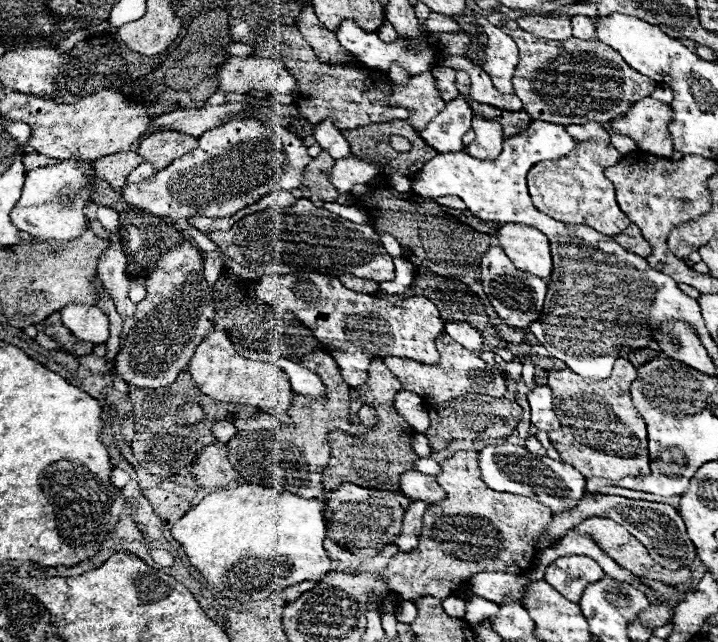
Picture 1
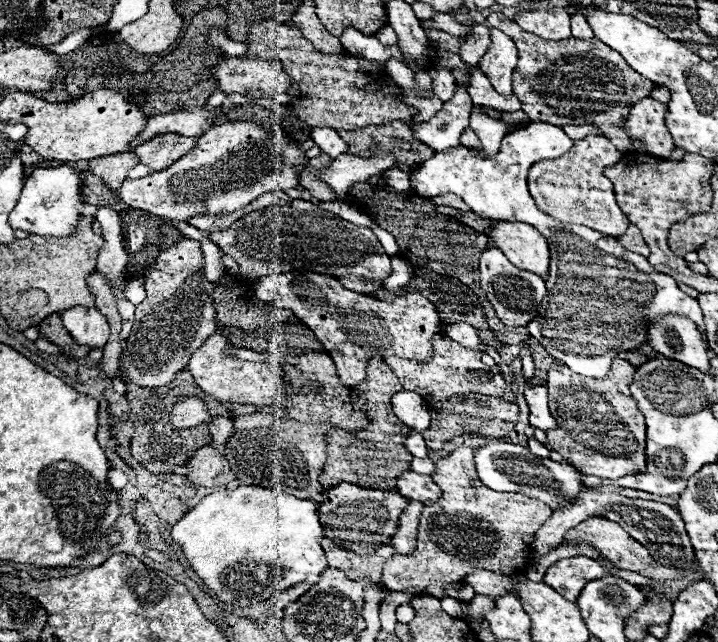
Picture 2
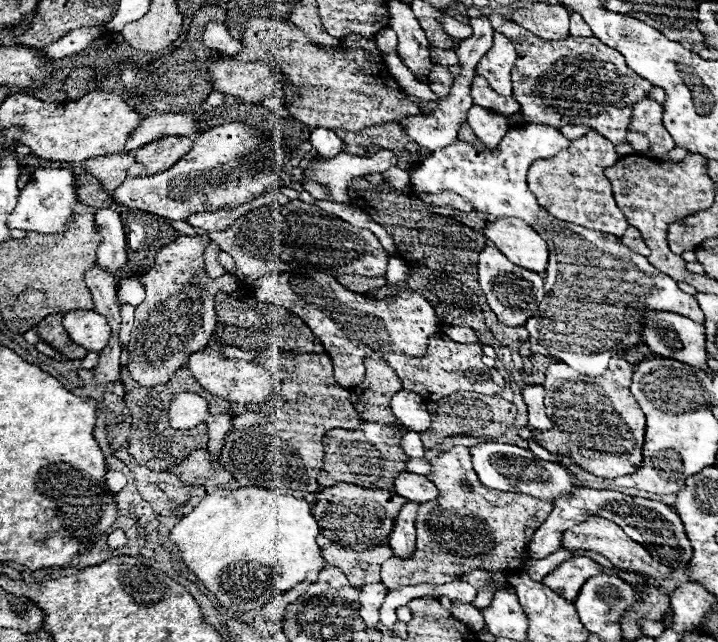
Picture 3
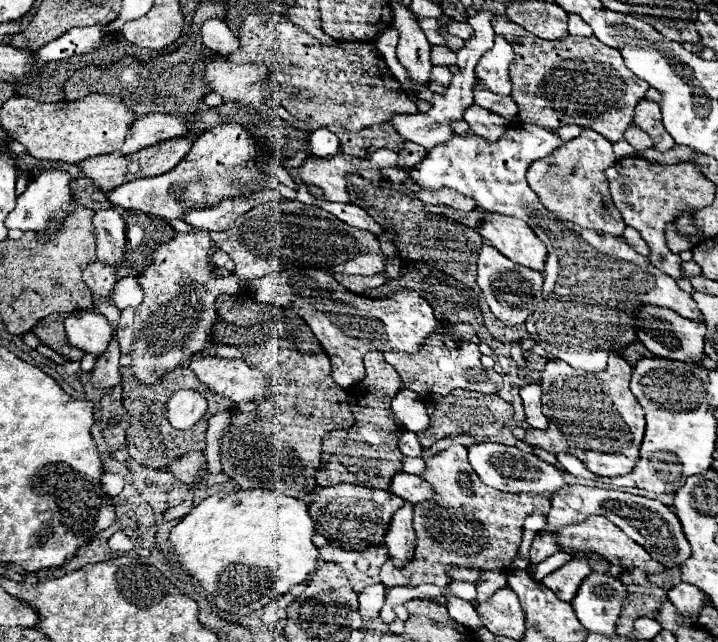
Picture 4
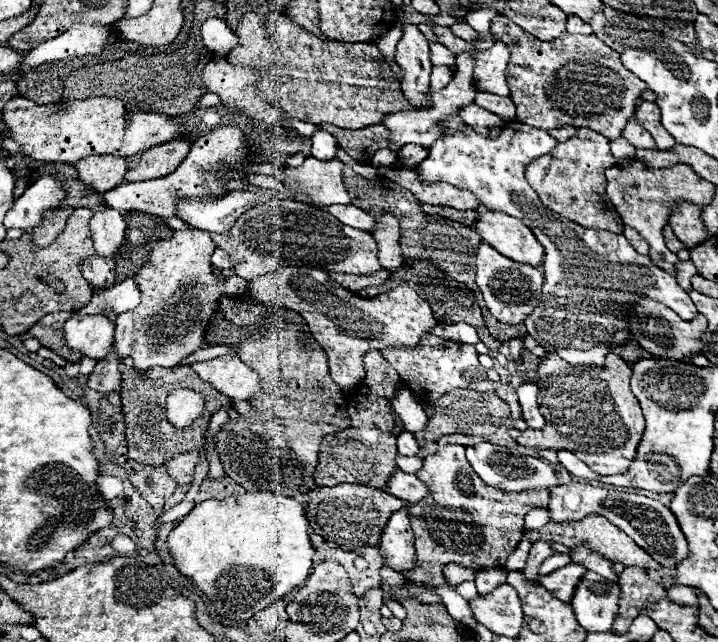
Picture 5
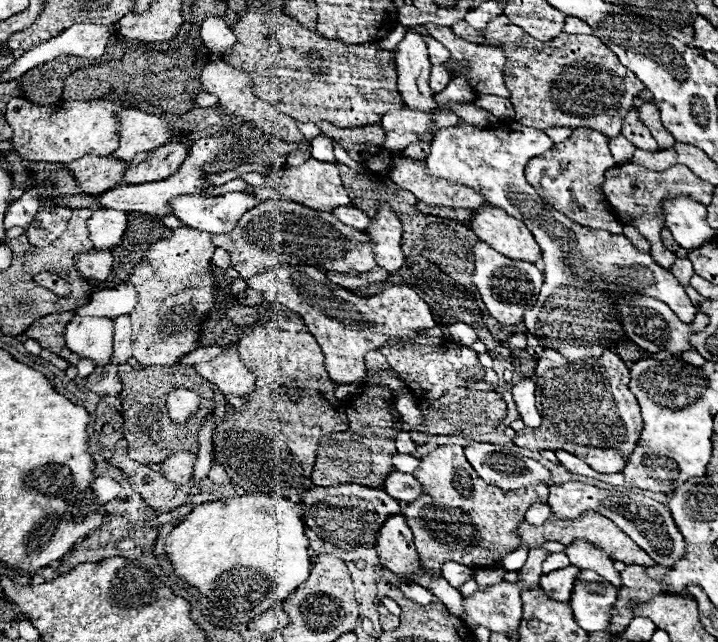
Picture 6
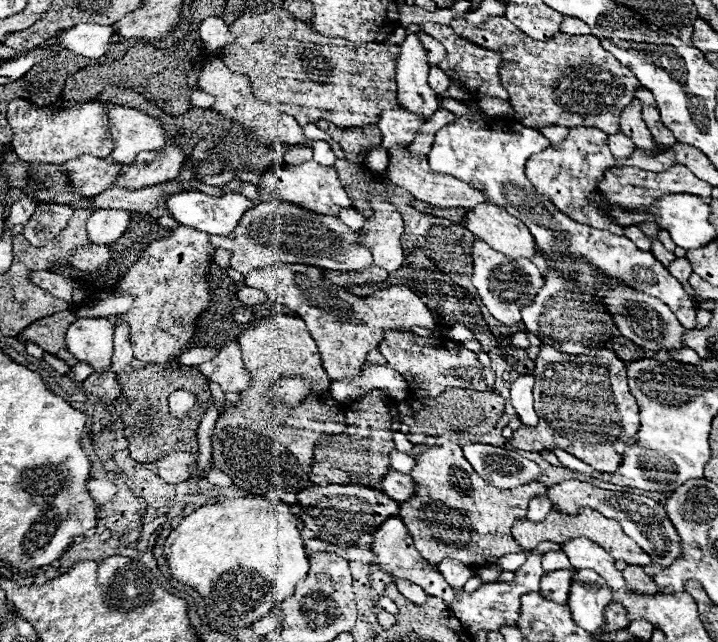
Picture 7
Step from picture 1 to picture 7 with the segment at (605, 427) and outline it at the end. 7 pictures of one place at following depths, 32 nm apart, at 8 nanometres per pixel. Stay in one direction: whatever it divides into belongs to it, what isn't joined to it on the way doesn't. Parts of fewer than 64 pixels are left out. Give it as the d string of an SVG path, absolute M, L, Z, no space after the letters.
M542 344L540 354L536 358L534 368L534 410L538 412L538 424L536 426L520 426L514 430L512 438L508 440L514 448L528 450L528 452L542 452L552 448L562 448L582 462L594 466L600 472L616 472L622 462L622 452L628 444L632 444L634 434L640 428L640 416L634 396L628 390L628 378L626 378L626 364L608 348L594 350L594 356L588 354L588 350L582 352L582 356L568 356L558 346Z

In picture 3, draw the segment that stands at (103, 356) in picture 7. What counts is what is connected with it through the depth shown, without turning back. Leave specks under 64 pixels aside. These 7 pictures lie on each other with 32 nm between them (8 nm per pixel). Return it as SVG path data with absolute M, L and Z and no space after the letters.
M94 310L66 312L64 328L72 344L80 344L82 348L88 348L88 352L102 352L112 334L106 318Z

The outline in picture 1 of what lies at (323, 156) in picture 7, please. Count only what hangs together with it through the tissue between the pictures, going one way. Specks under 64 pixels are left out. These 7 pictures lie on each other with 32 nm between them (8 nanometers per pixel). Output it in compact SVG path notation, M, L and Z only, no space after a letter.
M322 122L314 126L314 138L322 150L326 150L332 158L340 160L350 156L350 144L344 140L340 130L332 122Z

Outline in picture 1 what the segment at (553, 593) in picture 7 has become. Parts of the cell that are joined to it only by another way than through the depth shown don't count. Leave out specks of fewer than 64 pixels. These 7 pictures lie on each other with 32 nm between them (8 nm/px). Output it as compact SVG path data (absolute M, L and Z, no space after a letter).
M564 556L546 568L544 580L552 584L564 598L578 602L590 582L604 578L604 570L588 556Z

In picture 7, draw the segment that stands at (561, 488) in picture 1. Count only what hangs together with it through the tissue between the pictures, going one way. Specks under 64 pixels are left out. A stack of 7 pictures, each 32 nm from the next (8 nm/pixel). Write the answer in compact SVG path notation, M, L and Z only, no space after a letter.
M466 444L462 450L474 470L492 486L516 488L540 476L540 468L514 450L488 444Z

